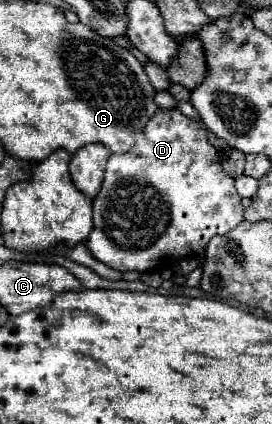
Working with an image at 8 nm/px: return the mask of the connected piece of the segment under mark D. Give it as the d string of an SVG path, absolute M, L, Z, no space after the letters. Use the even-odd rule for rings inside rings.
M159 108L155 112L155 116L149 118L147 126L137 132L137 138L135 138L131 150L127 150L123 154L111 154L109 156L101 190L99 190L99 194L93 200L93 230L89 234L89 244L87 244L87 248L91 250L91 254L97 260L105 262L107 266L111 266L111 268L115 268L119 272L125 272L125 270L145 272L161 258L185 258L185 256L199 256L199 254L203 254L207 244L209 244L209 240L213 236L227 234L227 232L231 232L235 226L239 226L243 222L243 204L241 204L241 196L237 194L235 180L225 174L225 170L221 166L221 152L209 144L207 136L209 136L209 130L203 126L201 120L193 120L193 118L185 116L183 112L179 112L175 108L173 110Z

